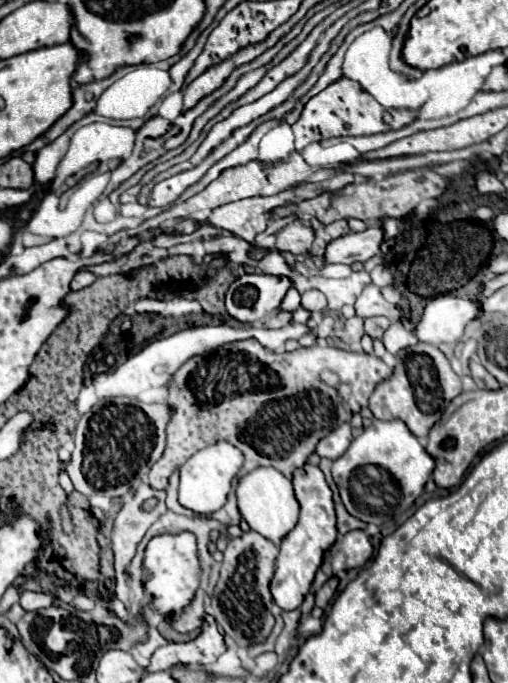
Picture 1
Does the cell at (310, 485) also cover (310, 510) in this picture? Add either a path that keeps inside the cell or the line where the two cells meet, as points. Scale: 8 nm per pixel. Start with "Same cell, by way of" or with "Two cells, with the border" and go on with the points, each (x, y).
Same cell, by way of (310, 498)

